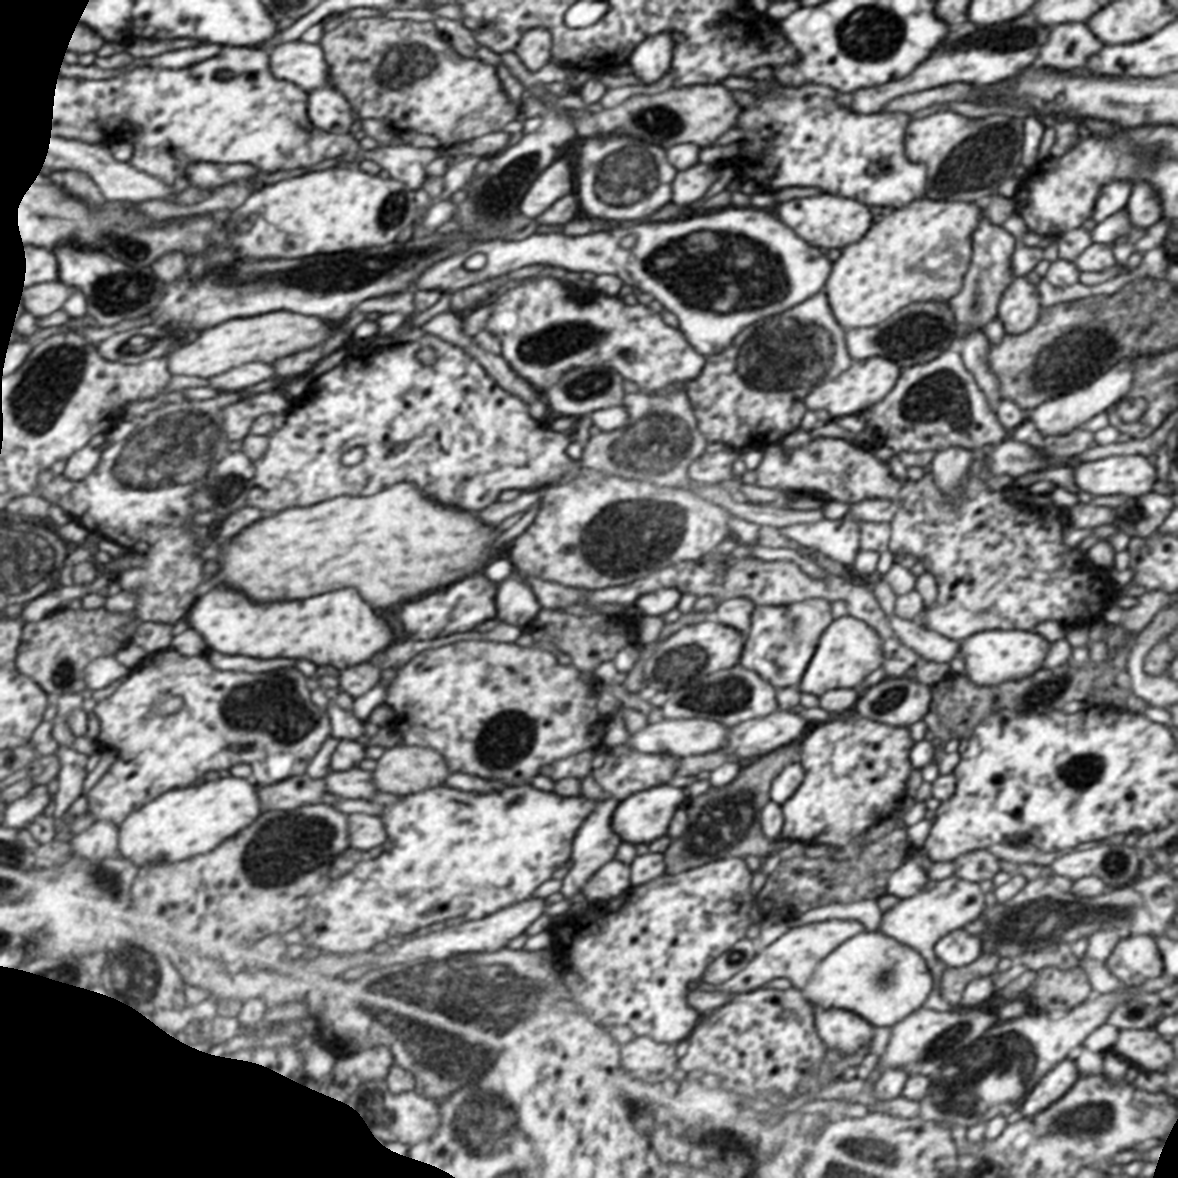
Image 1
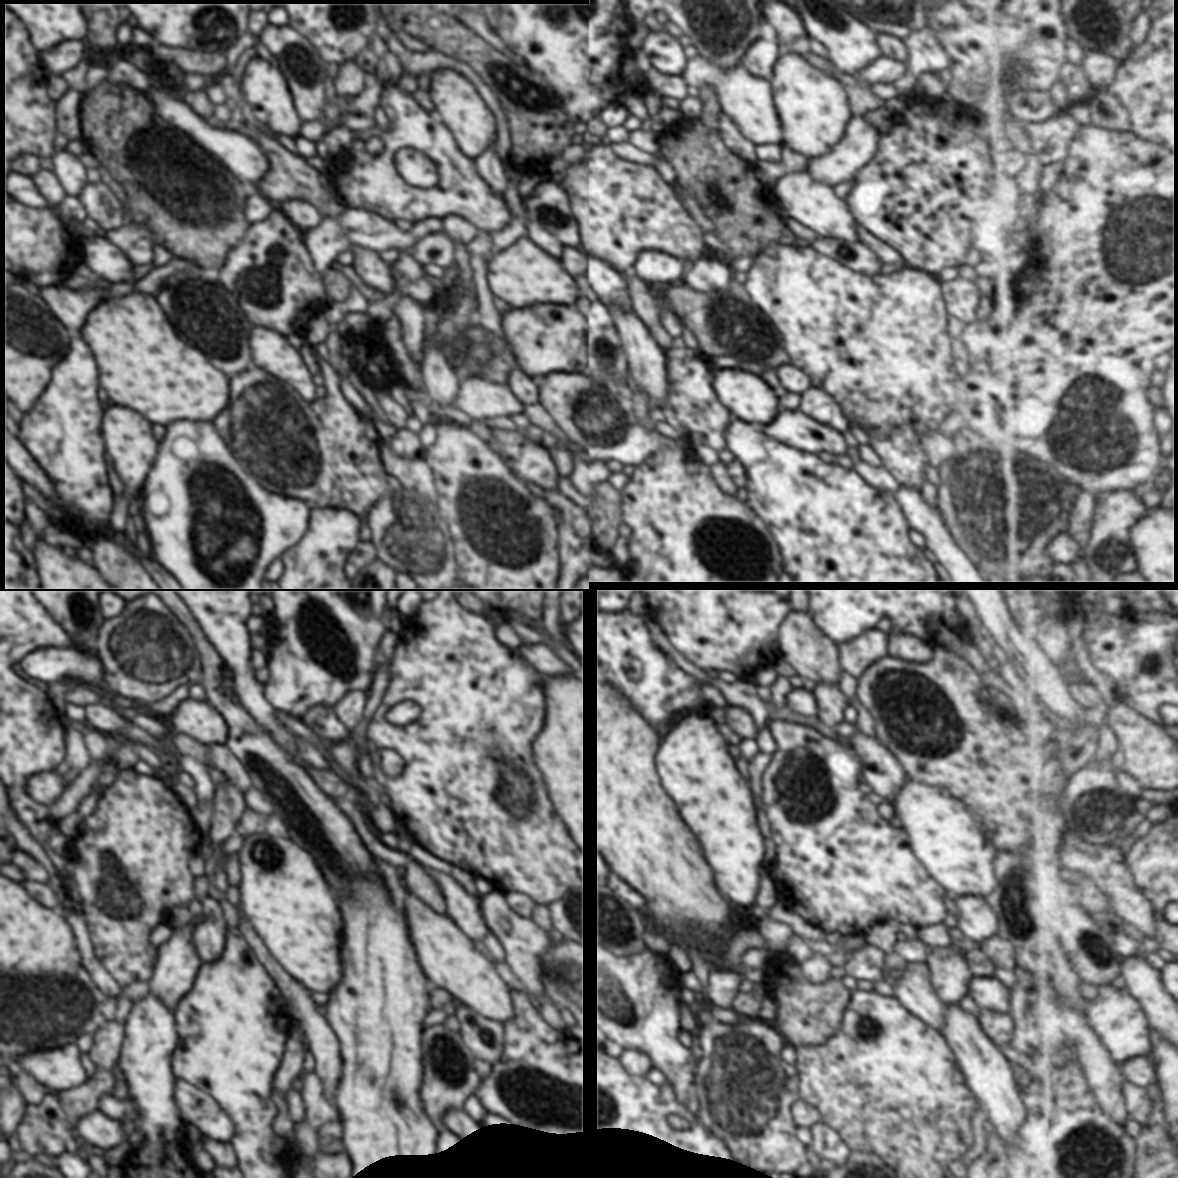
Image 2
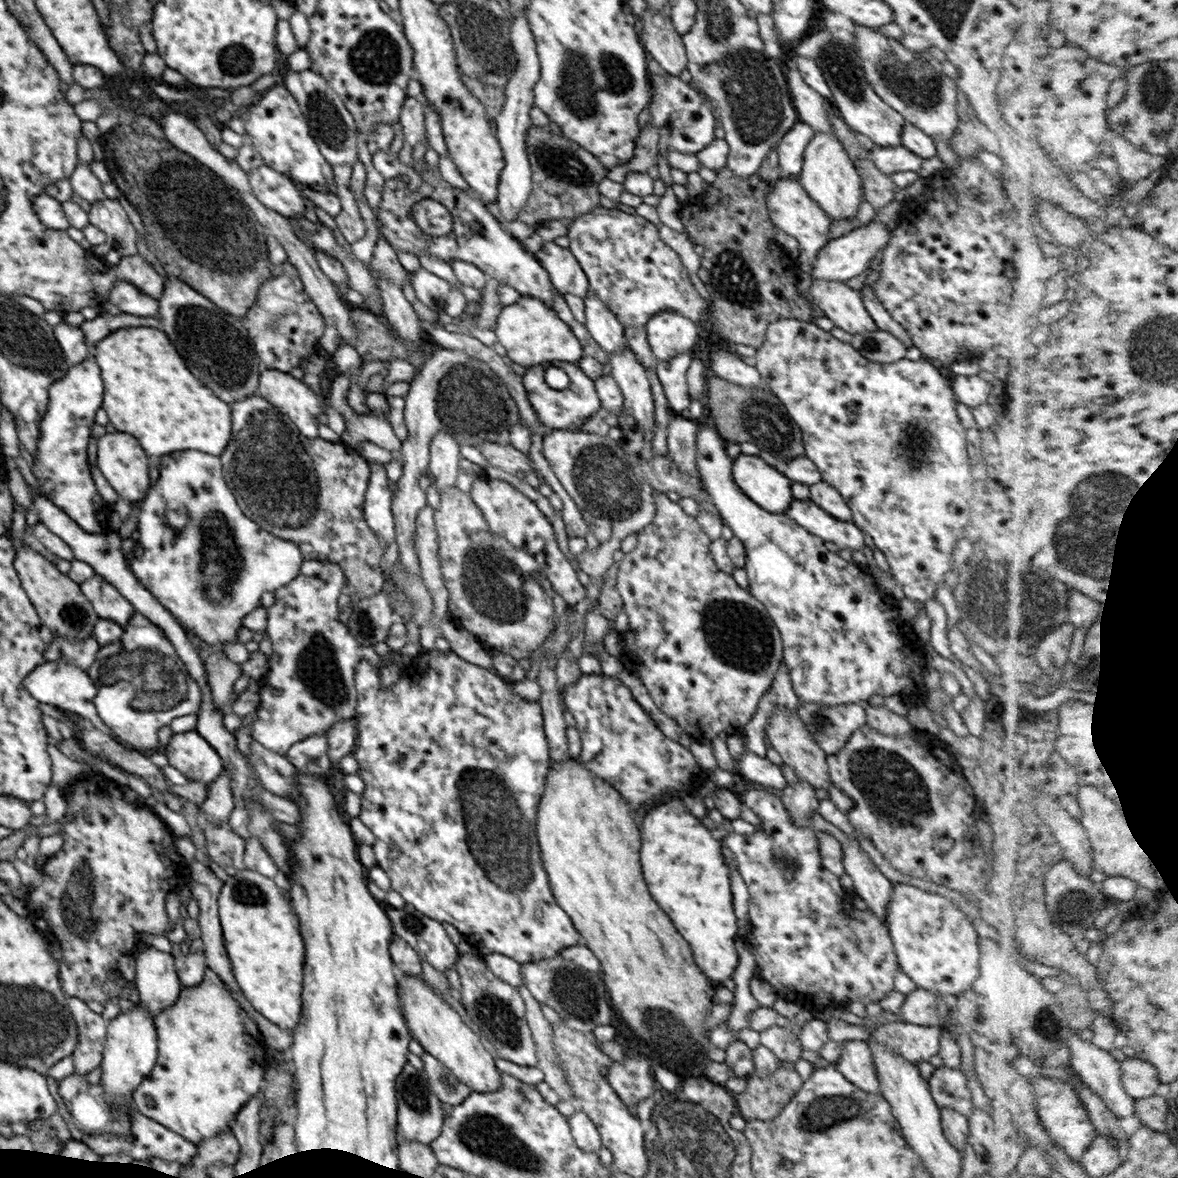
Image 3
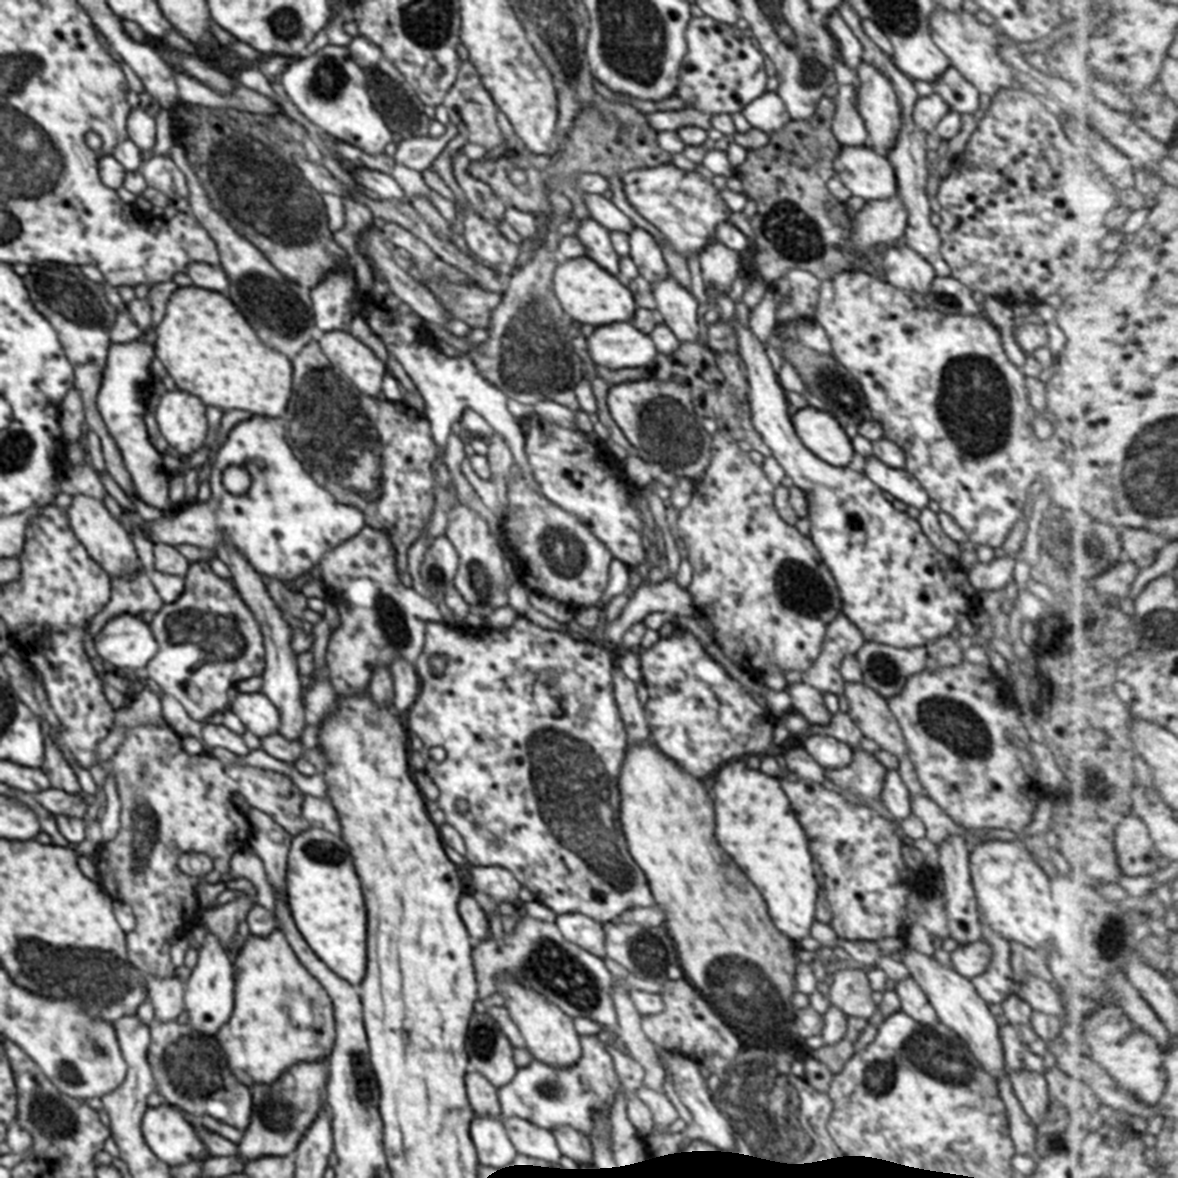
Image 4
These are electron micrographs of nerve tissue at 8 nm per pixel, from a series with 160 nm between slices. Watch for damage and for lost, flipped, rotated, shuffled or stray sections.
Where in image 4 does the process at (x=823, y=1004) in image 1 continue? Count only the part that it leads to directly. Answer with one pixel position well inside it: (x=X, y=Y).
(x=878, y=103)

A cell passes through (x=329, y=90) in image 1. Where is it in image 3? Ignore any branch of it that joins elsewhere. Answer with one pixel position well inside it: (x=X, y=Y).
(x=192, y=965)

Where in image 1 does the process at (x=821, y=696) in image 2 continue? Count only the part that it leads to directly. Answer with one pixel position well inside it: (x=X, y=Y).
(x=356, y=782)

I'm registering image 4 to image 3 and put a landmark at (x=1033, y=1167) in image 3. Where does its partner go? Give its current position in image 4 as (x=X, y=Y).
(x=1108, y=1112)

